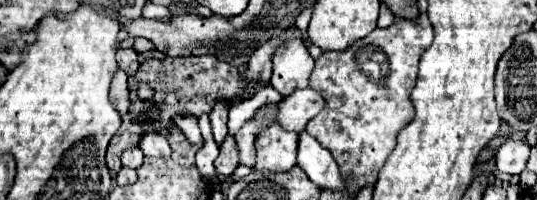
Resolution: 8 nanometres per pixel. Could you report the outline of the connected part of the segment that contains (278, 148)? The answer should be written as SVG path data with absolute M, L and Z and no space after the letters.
M266 104L258 112L270 114L270 124L262 128L254 140L256 146L256 170L284 172L296 164L298 152L298 134L288 132L278 122L278 104Z

